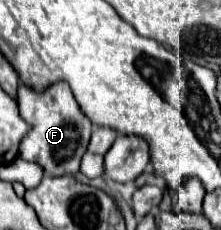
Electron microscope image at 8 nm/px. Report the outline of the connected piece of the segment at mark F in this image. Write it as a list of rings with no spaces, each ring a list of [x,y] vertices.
[[[64,81],[52,83],[44,91],[36,91],[24,83],[18,87],[18,107],[20,115],[32,125],[32,131],[22,139],[18,157],[26,161],[40,163],[46,173],[52,175],[68,175],[78,171],[80,157],[88,149],[90,133],[92,133],[92,121],[80,111],[80,105],[76,103],[72,89]]]

